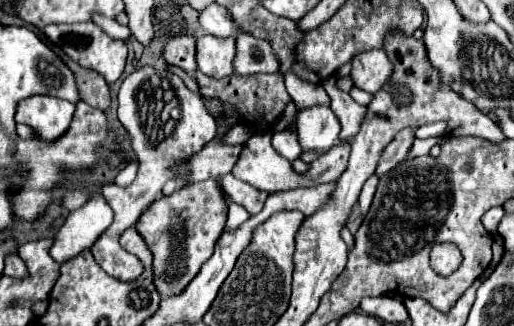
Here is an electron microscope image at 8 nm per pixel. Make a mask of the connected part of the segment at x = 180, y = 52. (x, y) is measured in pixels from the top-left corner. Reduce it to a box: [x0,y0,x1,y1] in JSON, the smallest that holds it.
[162,36,196,74]

